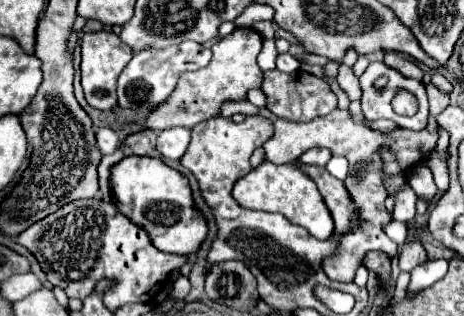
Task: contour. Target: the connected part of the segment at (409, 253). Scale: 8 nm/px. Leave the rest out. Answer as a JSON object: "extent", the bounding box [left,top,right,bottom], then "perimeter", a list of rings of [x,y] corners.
{"extent":[399,242,427,272],"perimeter":[[[417,242],[417,244],[405,244],[399,252],[399,268],[405,272],[411,272],[417,264],[427,262],[427,252],[425,248]]]}

